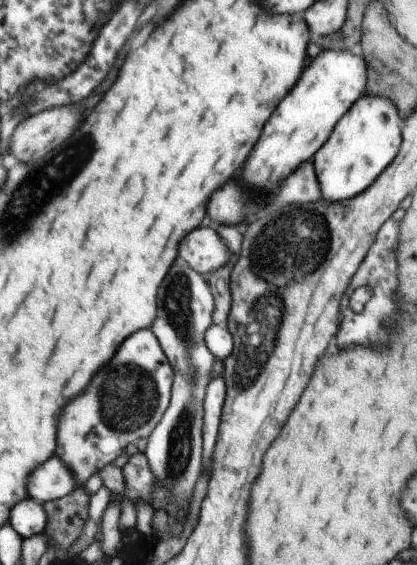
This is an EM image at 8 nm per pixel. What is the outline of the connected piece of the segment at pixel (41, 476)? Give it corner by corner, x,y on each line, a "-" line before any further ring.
51,457
47,465
41,465
35,473
31,473
31,481
27,481
27,491
41,503
61,499
76,487
73,472
57,457

